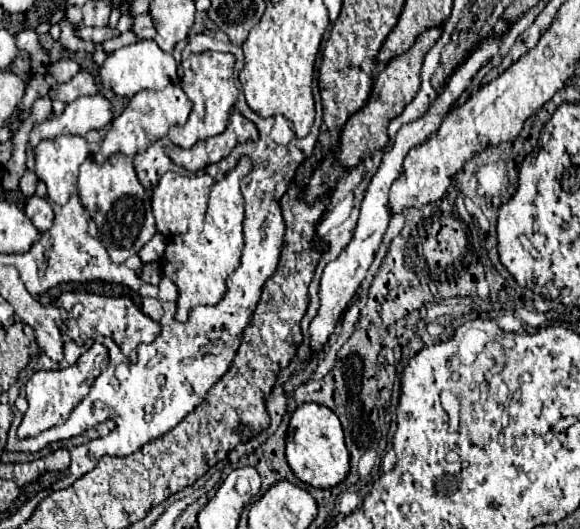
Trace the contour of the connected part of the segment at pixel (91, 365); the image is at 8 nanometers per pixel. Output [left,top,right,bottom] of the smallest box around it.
[18,342,108,438]

